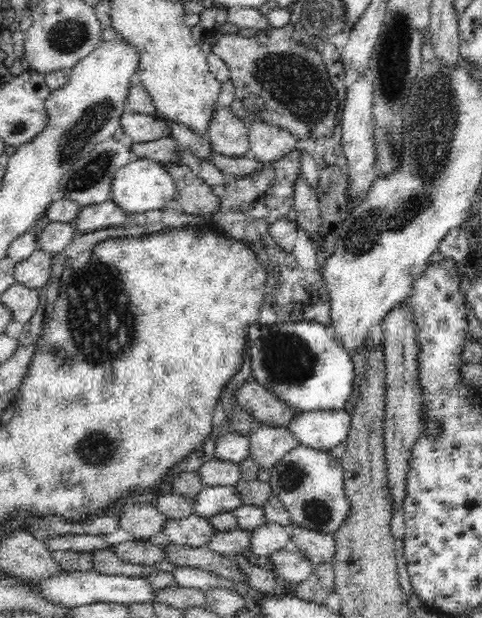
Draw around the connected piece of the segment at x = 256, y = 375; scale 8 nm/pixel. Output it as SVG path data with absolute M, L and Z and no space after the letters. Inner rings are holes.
M316 321L276 323L262 341L256 338L248 342L246 355L250 357L251 379L272 390L296 412L344 409L352 393L352 358L329 325Z

